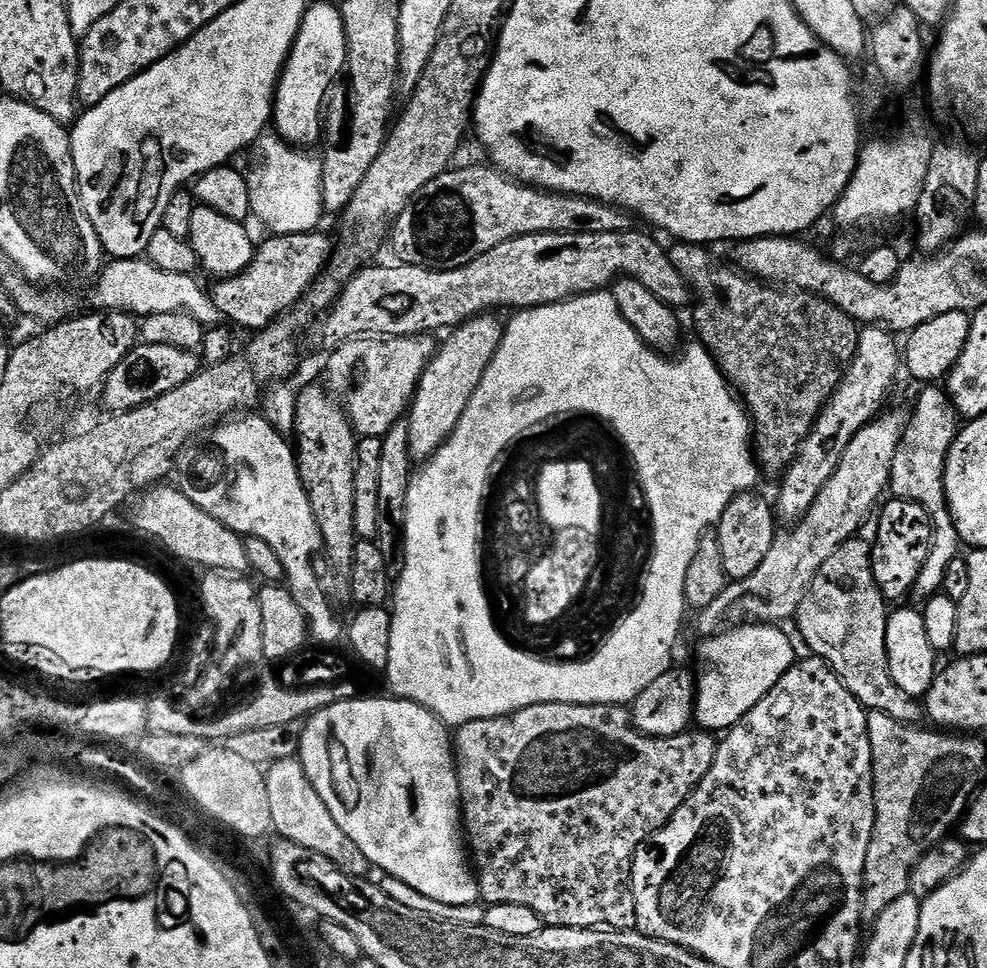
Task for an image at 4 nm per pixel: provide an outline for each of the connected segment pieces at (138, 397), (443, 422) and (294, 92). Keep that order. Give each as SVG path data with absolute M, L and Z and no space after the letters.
M137 343L104 379L102 393L104 392L104 404L108 407L105 409L109 413L129 412L162 398L162 394L170 394L170 390L178 390L178 386L190 382L190 378L194 378L201 367L201 357L195 351L178 346Z
M481 314L457 324L445 335L448 337L444 344L442 340L426 366L406 416L413 461L423 462L431 458L450 434L454 434L462 414L466 414L466 406L470 398L474 398L474 390L478 390L478 382L482 382L482 374L486 374L486 366L490 366L504 337L505 321L496 316L499 315Z
M313 3L304 14L300 29L280 80L276 83L274 97L274 128L280 139L293 146L312 146L320 136L320 107L328 87L345 71L348 62L348 43L344 33L344 17L339 7L332 4Z

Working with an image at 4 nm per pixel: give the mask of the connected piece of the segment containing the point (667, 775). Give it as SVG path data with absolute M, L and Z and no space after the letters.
M539 704L526 706L511 716L482 718L459 725L454 732L454 767L460 783L462 828L466 833L476 881L480 884L480 900L488 906L504 903L528 906L550 928L635 929L636 907L632 893L634 854L642 841L670 822L696 785L704 781L706 774L710 774L710 766L714 766L717 737L707 730L694 732L686 731L670 738L644 736L632 724L629 709L618 704Z

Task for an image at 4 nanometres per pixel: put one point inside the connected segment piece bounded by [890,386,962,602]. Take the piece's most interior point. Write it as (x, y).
(918, 467)

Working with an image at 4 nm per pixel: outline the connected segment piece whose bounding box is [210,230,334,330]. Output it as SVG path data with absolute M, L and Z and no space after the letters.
M317 230L291 232L288 236L269 235L269 240L253 251L252 261L244 270L211 285L210 295L221 317L225 321L233 320L240 328L259 330L294 308L324 271L334 251L333 241L328 241L322 232Z

